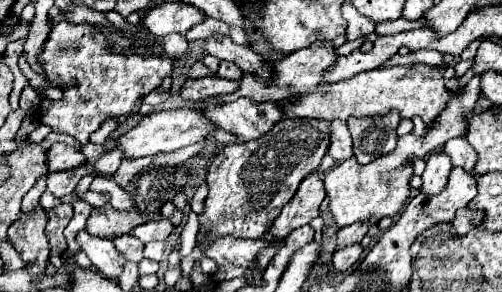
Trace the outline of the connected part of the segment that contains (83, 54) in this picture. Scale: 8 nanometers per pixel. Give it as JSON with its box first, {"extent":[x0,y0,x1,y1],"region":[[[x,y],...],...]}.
{"extent":[39,22,175,144],"region":[[[59,22],[51,28],[39,62],[51,82],[77,82],[63,88],[63,100],[53,102],[47,110],[39,110],[39,120],[51,126],[53,132],[69,134],[81,144],[89,142],[89,134],[97,130],[105,118],[135,112],[137,98],[155,90],[165,76],[173,76],[175,72],[175,60],[171,58],[111,54],[105,36],[97,34],[91,24],[77,26],[69,22]]]}

